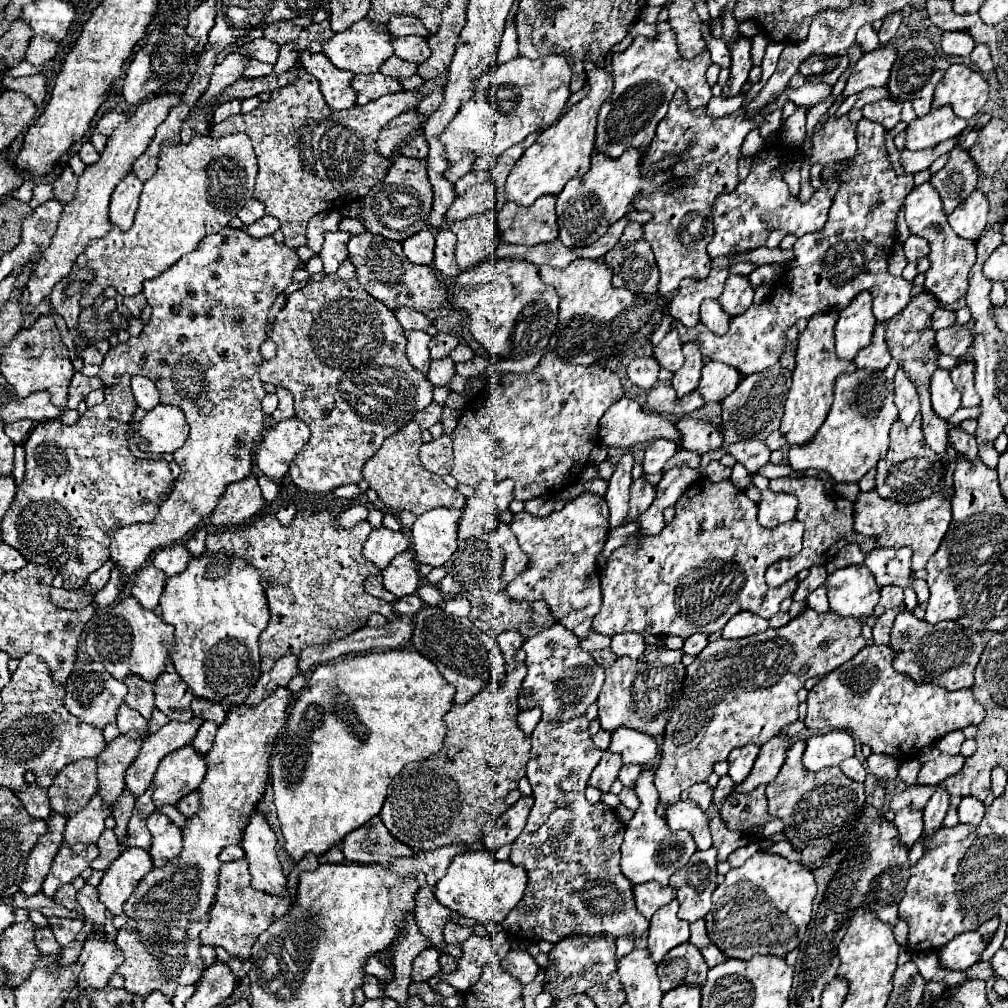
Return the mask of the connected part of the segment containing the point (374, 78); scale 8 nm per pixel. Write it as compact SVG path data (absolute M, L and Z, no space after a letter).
M380 72L368 74L368 76L356 74L354 80L352 80L352 84L354 84L354 90L356 90L358 105L365 105L383 95L394 94L394 92L402 90L402 86L400 86L398 80L386 78Z

